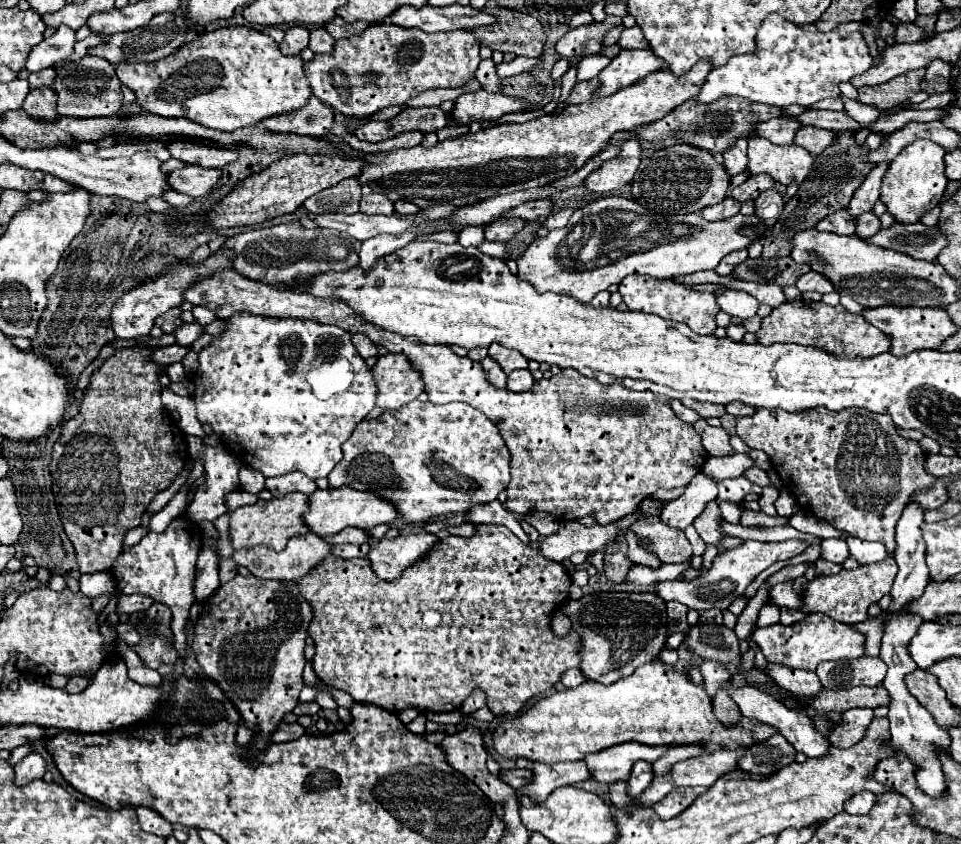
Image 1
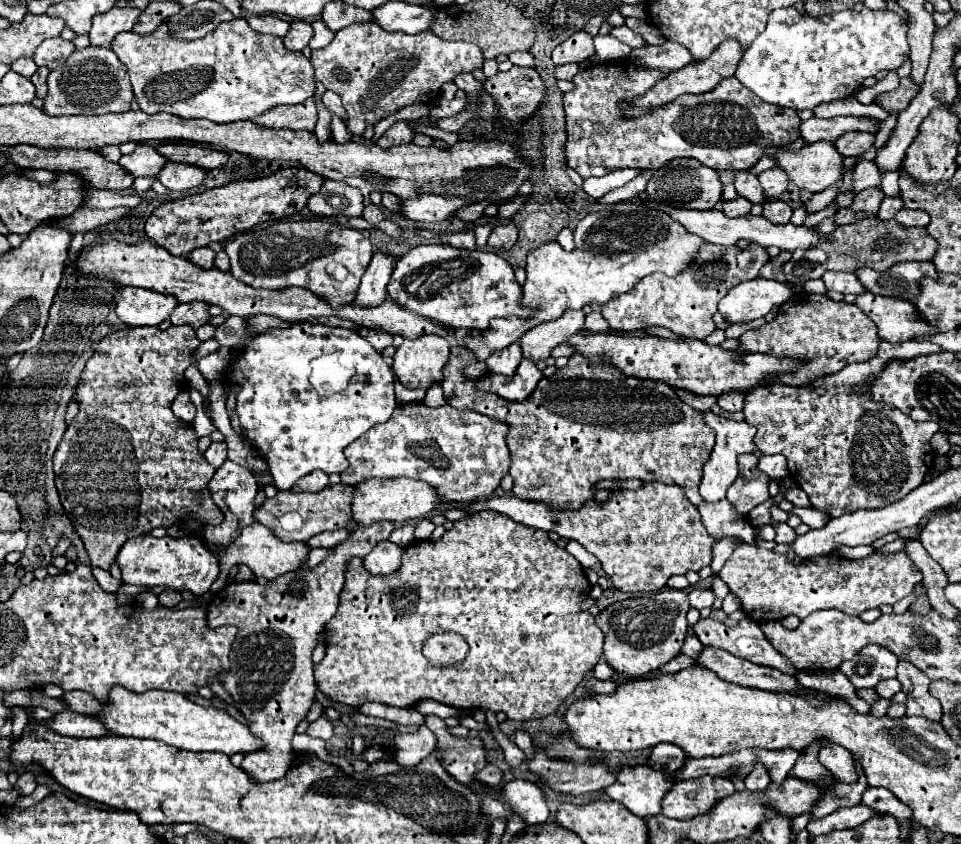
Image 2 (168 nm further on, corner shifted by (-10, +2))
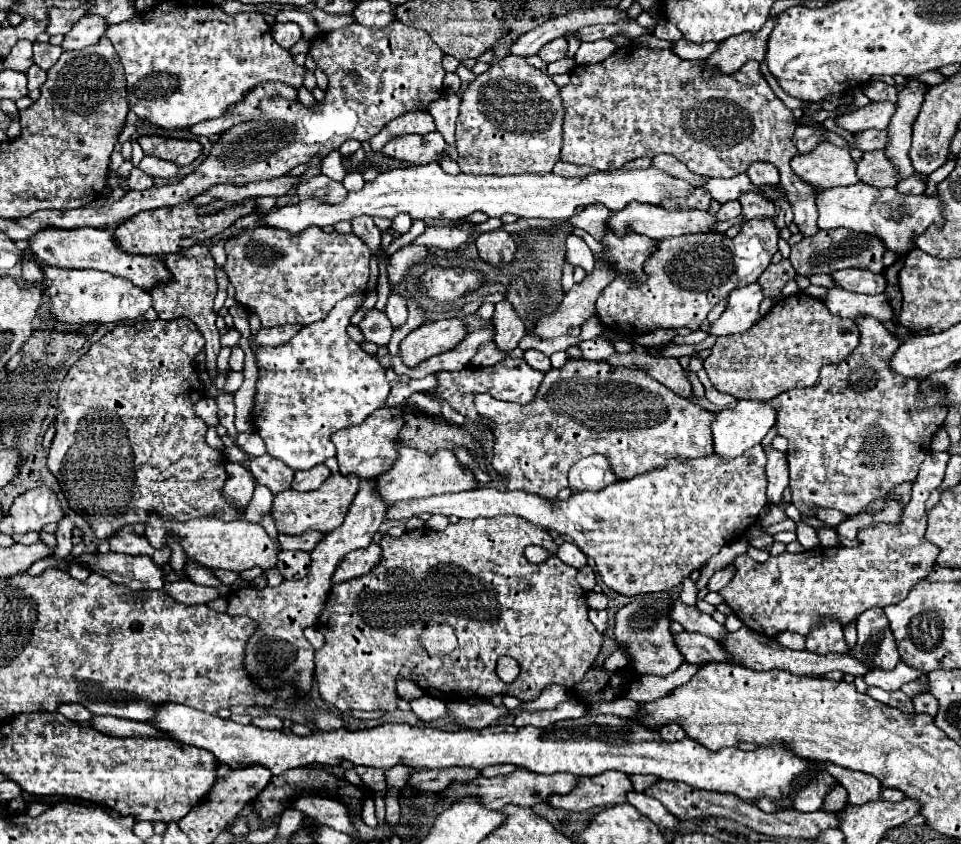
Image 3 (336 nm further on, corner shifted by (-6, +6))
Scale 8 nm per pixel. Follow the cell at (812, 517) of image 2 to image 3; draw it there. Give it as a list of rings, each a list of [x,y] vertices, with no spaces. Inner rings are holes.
[[[825,525],[825,527],[819,527],[815,531],[817,531],[817,537],[819,537],[823,547],[837,547],[837,545],[841,545],[839,543],[839,535],[837,535],[837,531],[833,527]]]

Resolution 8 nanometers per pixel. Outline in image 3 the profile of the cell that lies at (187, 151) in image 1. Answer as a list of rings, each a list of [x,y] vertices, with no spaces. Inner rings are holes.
[[[143,135],[139,137],[139,145],[145,151],[145,155],[173,161],[179,167],[191,165],[203,153],[203,147],[191,139],[173,139],[173,137],[165,139],[157,135]]]

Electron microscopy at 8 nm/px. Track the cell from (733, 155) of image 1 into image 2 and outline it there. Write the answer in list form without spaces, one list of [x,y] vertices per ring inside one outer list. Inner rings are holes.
[[[741,171],[735,175],[735,189],[739,197],[745,197],[747,201],[751,201],[753,205],[763,205],[767,201],[765,191],[761,189],[761,183],[757,181],[755,175],[749,175],[747,171]]]

